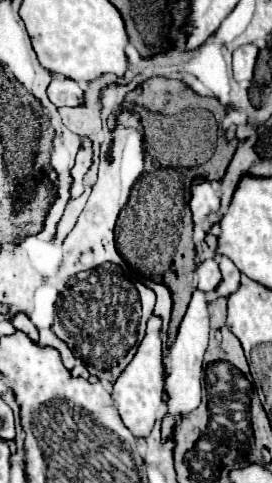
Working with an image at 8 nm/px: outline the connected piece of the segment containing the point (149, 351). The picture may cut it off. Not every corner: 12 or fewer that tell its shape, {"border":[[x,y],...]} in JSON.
{"border":[[161,319],[111,391],[121,421],[149,437],[163,409]]}

